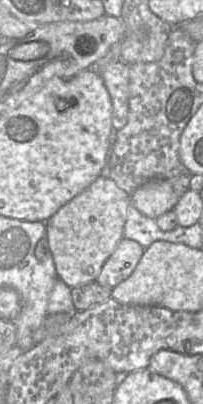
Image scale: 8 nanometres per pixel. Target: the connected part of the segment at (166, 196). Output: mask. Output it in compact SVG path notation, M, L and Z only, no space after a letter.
M153 178L132 193L130 203L143 215L156 220L173 210L179 198L168 180Z

